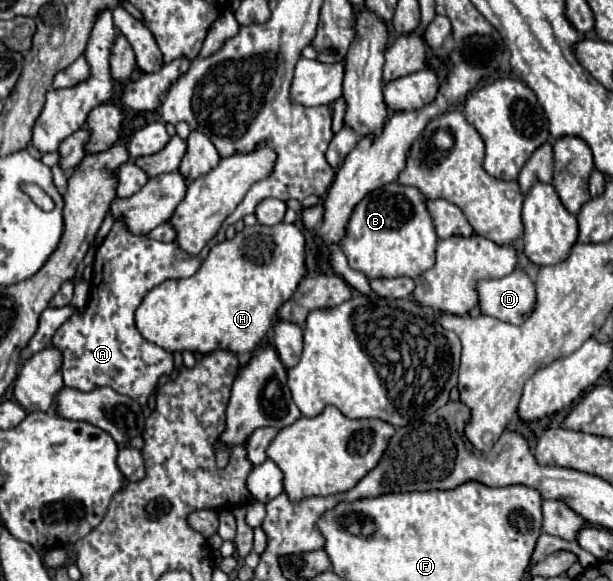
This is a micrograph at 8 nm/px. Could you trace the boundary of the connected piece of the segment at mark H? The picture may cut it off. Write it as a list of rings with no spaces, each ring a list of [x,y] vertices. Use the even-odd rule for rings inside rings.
[[[276,224],[276,226],[246,226],[232,240],[216,244],[208,258],[202,262],[200,270],[182,280],[164,280],[152,288],[136,310],[136,328],[140,334],[168,352],[200,352],[208,354],[216,348],[228,348],[230,352],[244,354],[258,348],[264,336],[272,328],[272,320],[278,308],[294,294],[300,280],[306,276],[306,238],[296,224]]]

